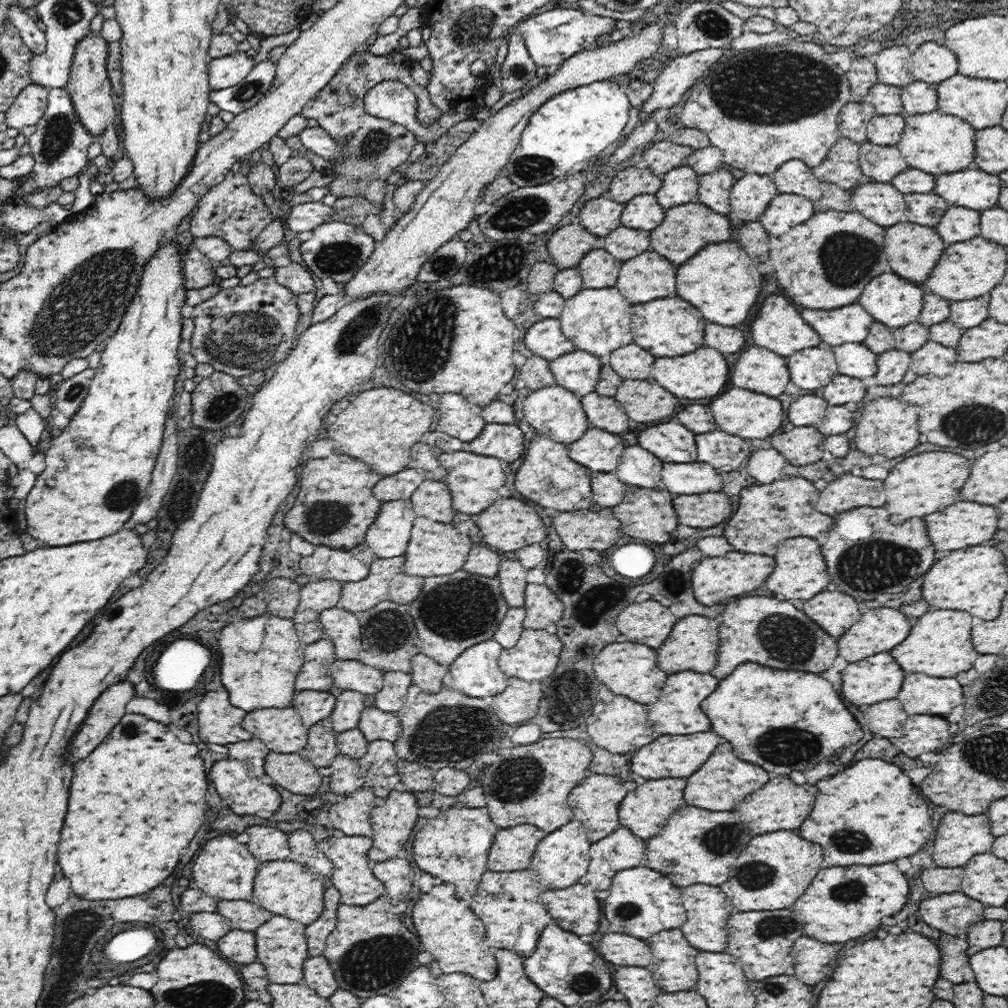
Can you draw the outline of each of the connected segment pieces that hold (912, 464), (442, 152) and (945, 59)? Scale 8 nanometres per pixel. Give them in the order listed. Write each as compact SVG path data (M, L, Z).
M924 452L918 456L904 458L900 464L894 466L894 470L883 481L888 502L887 510L892 524L899 525L908 518L922 518L932 512L938 512L940 508L946 508L948 504L954 504L960 500L960 488L964 486L966 478L970 476L970 464L960 454L952 452Z
M473 117L449 128L447 133L425 146L423 154L408 166L404 176L423 182L434 178L440 166L456 152L458 146L462 146L470 138L470 134L480 125L481 122Z
M926 42L912 51L910 64L914 80L931 85L958 74L957 56L948 47Z

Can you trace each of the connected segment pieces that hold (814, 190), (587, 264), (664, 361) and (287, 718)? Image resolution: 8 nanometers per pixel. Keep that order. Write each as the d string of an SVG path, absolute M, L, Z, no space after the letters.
M788 160L771 175L778 193L797 194L816 202L823 193L823 182L803 160Z
M596 248L579 262L584 289L615 287L622 261L613 258L606 250Z
M698 348L696 352L688 356L675 356L672 358L657 357L652 363L650 376L660 382L668 392L672 392L678 398L690 398L690 400L702 400L718 396L728 380L728 364L724 356L714 348Z
M270 708L250 712L241 722L242 728L254 734L269 751L301 752L308 744L308 731L296 708Z

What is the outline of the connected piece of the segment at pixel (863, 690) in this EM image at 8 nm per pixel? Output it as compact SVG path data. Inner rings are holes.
M877 652L866 660L848 663L842 672L842 694L846 703L870 706L883 700L896 699L902 688L904 670L890 652Z

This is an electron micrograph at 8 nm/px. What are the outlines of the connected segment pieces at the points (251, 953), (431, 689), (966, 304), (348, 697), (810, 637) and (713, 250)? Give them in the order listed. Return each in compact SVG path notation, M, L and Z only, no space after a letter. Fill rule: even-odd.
M232 930L217 941L216 948L224 958L238 964L252 964L257 960L254 932Z
M420 652L411 658L411 669L412 684L416 684L425 693L436 694L444 686L443 678L449 666L438 664L433 658Z
M991 293L972 300L951 301L949 320L958 328L974 328L989 317L989 302Z
M343 691L335 700L331 718L332 726L337 733L352 730L359 726L362 711L368 708L364 695L356 691Z
M748 596L729 603L723 612L720 654L718 664L712 670L712 676L716 678L726 678L742 662L758 662L770 668L806 670L818 674L832 668L839 655L836 640L790 602L766 596ZM780 662L784 662L784 666L780 666Z
M734 242L710 244L706 250L700 250L690 264L678 270L678 296L692 302L706 320L722 326L736 326L744 322L758 300L760 288L762 276L758 268L752 264L742 246Z

